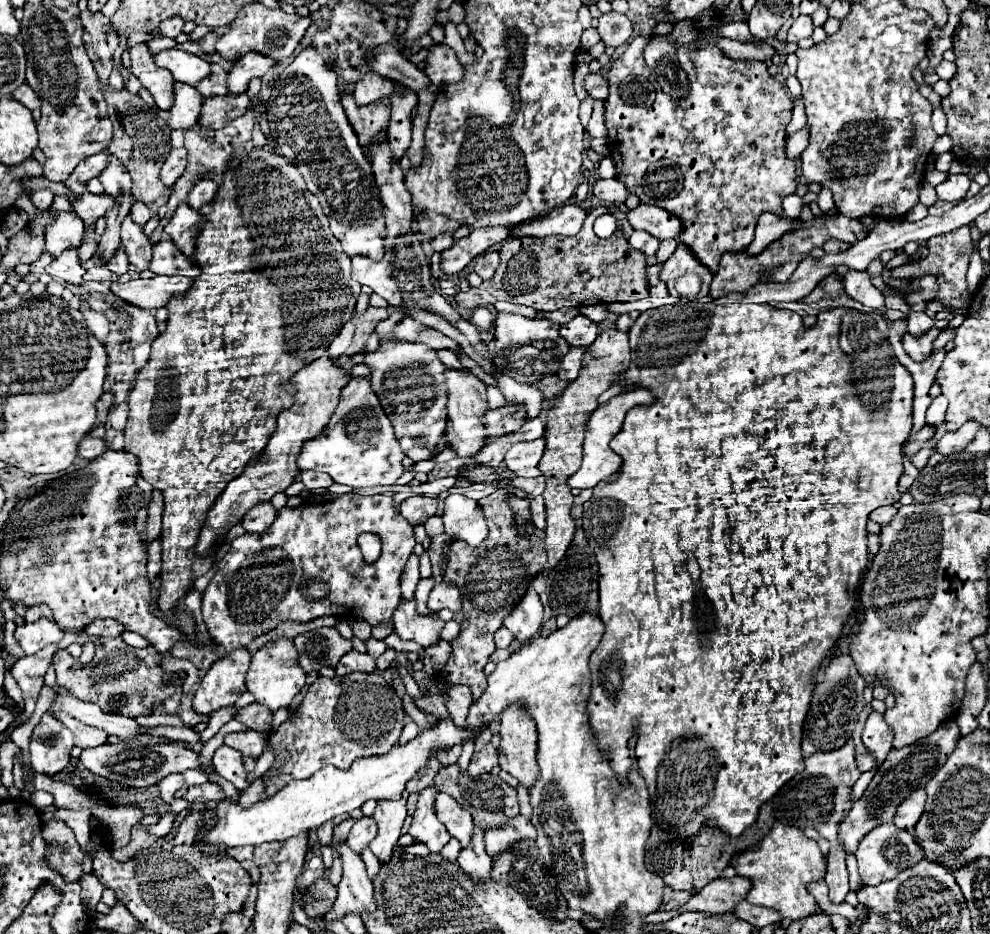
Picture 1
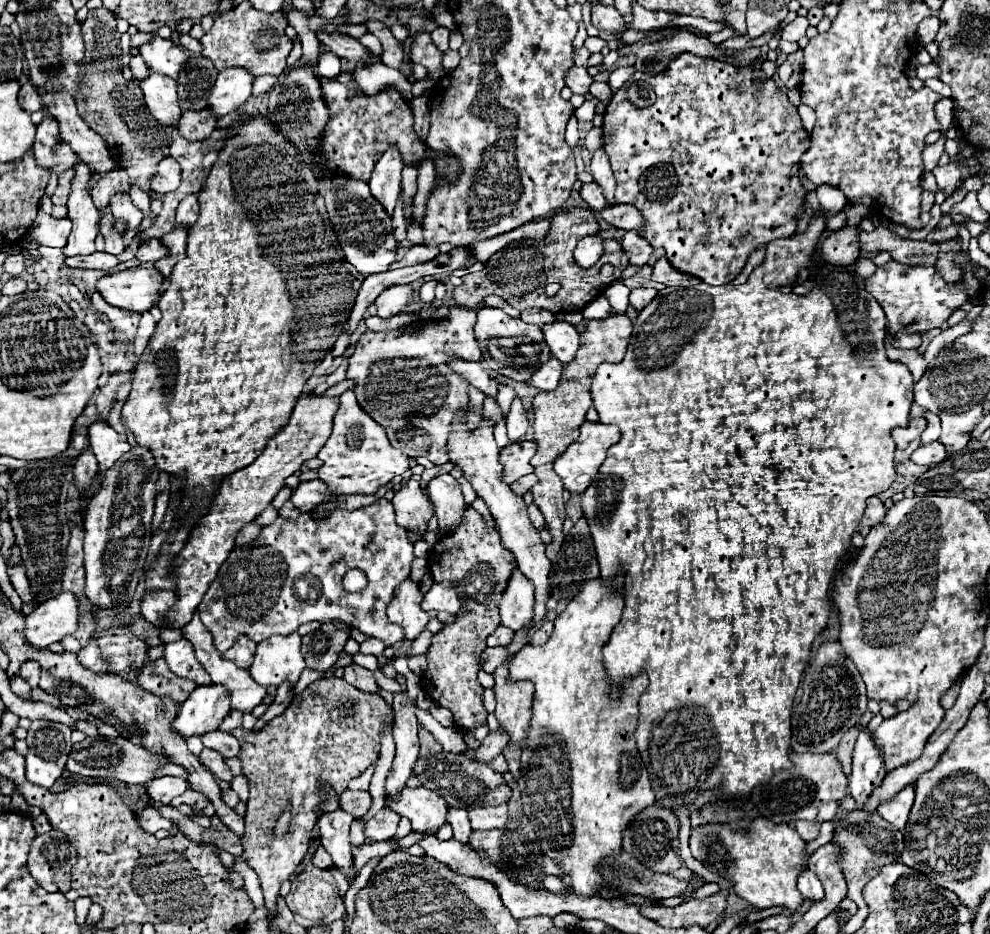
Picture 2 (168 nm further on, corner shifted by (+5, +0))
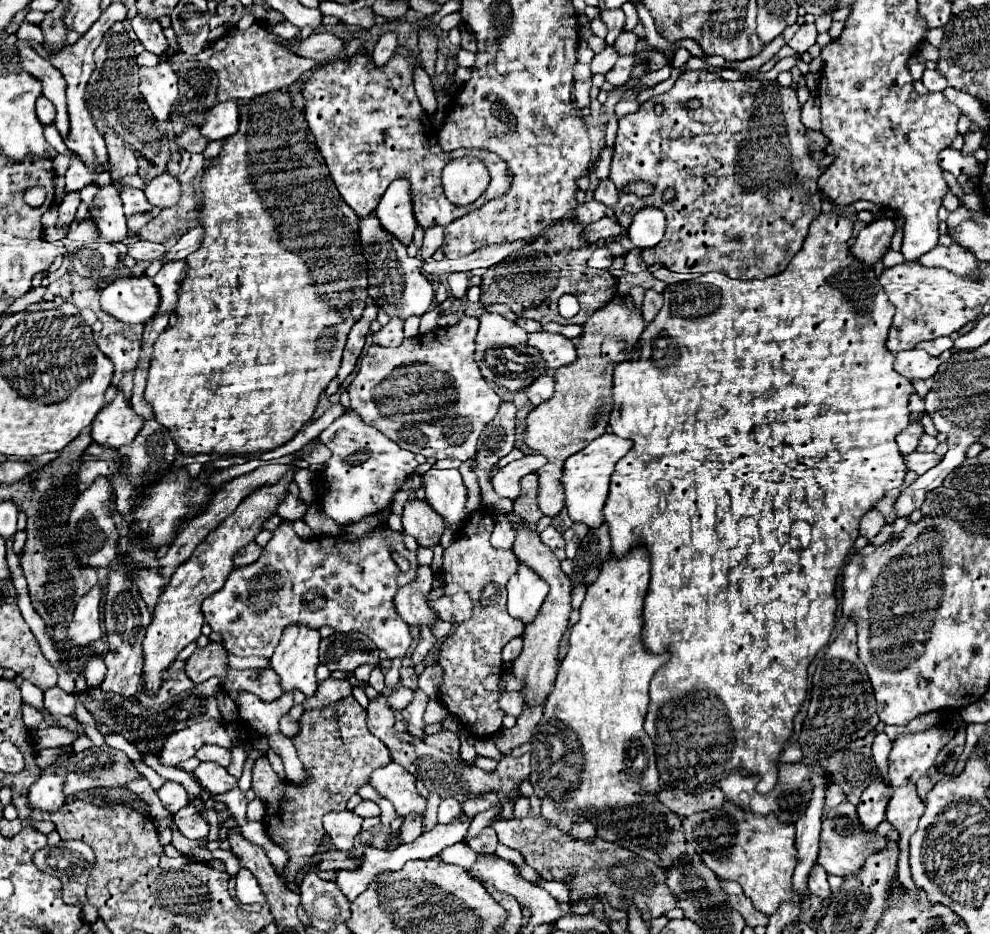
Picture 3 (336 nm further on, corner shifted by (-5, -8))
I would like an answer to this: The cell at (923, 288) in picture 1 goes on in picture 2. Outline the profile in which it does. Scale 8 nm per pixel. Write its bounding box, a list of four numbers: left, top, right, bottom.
[865,261,969,335]

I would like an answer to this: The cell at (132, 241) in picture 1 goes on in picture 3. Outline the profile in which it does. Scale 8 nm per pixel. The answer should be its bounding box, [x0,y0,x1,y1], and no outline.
[121,187,151,217]

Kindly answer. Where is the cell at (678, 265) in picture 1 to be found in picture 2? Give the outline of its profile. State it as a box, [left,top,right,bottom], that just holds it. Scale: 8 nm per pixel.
[651,257,699,285]

